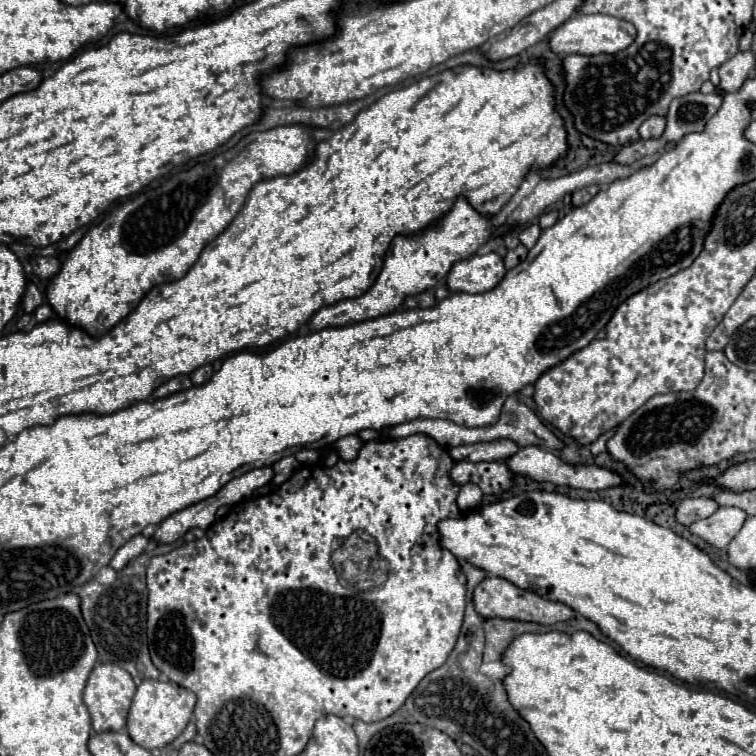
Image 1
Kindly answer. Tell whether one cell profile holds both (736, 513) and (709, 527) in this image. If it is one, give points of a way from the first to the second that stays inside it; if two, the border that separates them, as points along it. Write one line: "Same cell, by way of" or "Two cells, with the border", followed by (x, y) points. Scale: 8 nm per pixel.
Same cell, by way of (723, 522)

